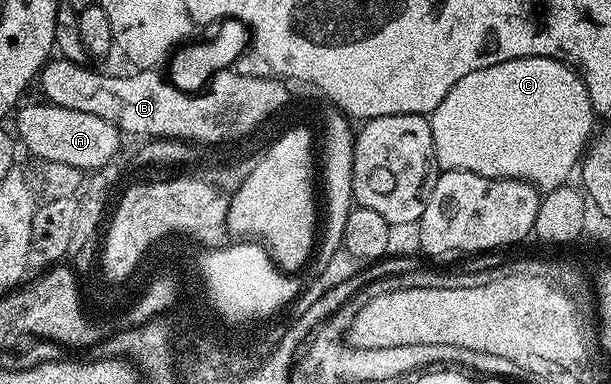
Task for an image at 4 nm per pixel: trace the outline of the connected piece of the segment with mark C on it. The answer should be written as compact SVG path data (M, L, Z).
M527 56L466 74L431 114L436 163L446 172L473 172L491 180L525 180L541 193L563 188L594 135L594 113L583 80L561 60Z

